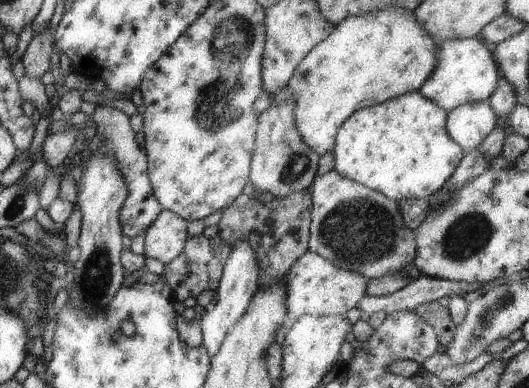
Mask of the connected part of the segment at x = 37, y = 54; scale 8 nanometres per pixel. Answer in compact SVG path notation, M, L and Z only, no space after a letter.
M44 30L38 35L34 35L28 50L21 58L24 65L25 76L30 79L41 79L42 74L46 74L52 65L52 32Z

